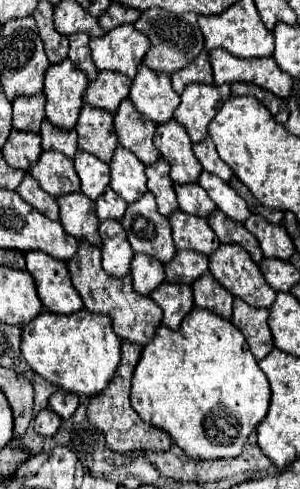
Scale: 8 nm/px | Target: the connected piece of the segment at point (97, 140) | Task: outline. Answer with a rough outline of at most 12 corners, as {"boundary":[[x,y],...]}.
{"boundary":[[84,105],[78,147],[110,163],[118,147],[112,113]]}

